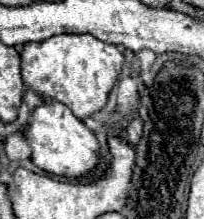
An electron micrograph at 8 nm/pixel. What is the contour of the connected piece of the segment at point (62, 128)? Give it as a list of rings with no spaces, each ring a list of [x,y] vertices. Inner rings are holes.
[[[43,101],[39,107],[33,109],[31,121],[23,127],[23,137],[31,147],[31,161],[53,175],[63,177],[81,177],[89,173],[97,165],[99,157],[99,141],[97,137],[77,119],[71,109],[59,101],[47,103]]]

